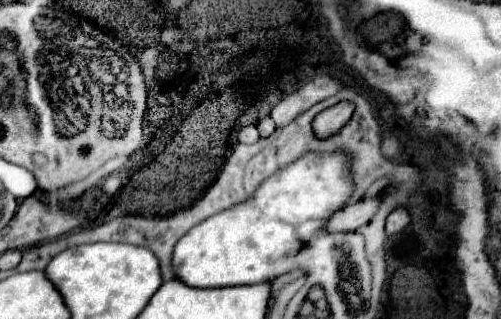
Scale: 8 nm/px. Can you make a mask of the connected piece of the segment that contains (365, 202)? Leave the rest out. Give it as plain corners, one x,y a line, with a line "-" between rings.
380,193
372,197
364,197
356,203
348,203
346,209
334,213
334,217
328,221
328,231
358,229
360,225
368,223
374,217
378,207
380,207

